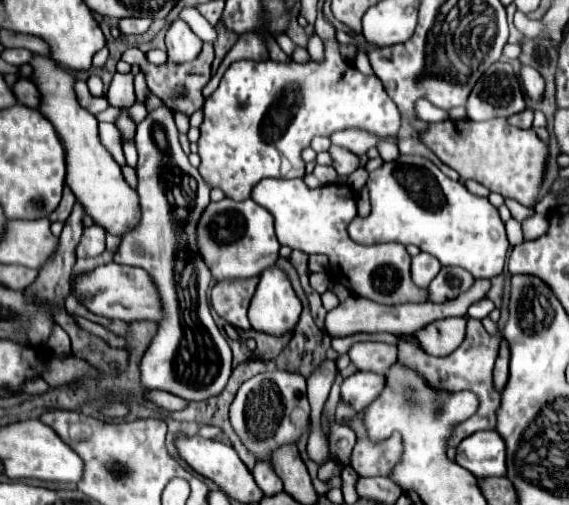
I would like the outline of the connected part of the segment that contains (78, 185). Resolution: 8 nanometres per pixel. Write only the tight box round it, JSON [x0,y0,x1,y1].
[31,55,137,237]

